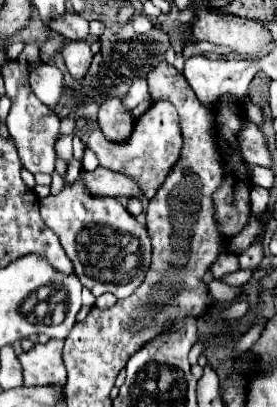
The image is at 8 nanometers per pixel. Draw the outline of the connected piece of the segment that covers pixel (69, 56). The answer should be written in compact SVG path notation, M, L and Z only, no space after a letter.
M69 41L69 43L65 43L61 53L63 53L65 65L67 65L71 77L77 79L77 81L83 79L87 69L89 69L89 63L93 59L89 45L85 41Z

